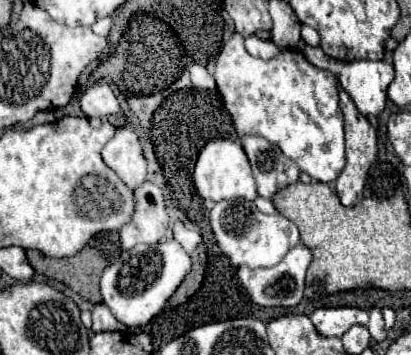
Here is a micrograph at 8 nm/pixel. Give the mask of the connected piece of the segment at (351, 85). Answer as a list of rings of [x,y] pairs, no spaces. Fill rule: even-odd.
[[[309,45],[303,47],[303,55],[305,55],[307,61],[313,63],[315,67],[331,71],[331,73],[339,79],[339,83],[343,85],[343,89],[349,93],[349,97],[353,99],[355,107],[357,107],[365,117],[369,117],[369,115],[379,115],[379,113],[385,109],[385,105],[387,105],[387,87],[389,87],[389,83],[393,81],[393,67],[387,65],[385,61],[347,61],[347,63],[345,63],[345,61],[337,61],[337,59],[327,57],[327,55],[321,51],[321,47],[309,47]]]

